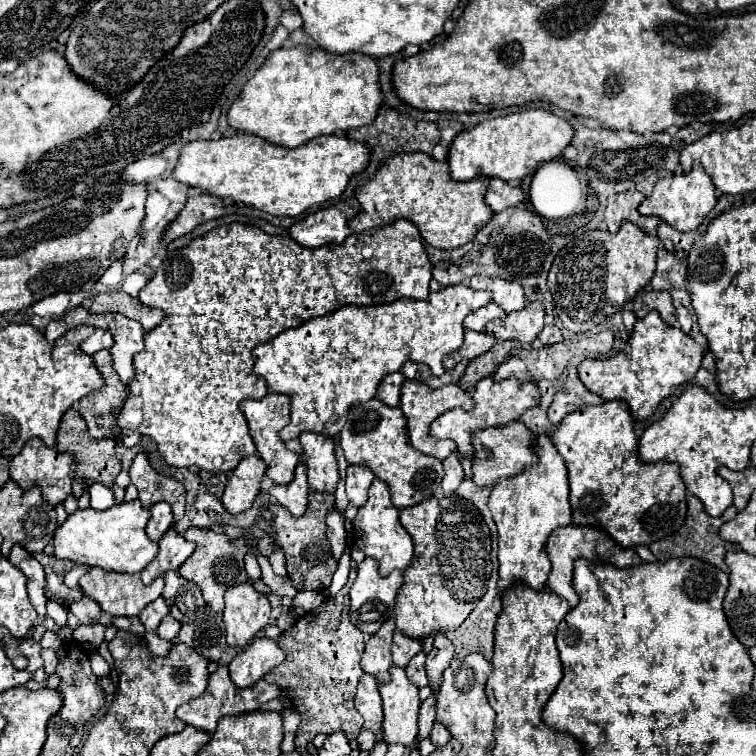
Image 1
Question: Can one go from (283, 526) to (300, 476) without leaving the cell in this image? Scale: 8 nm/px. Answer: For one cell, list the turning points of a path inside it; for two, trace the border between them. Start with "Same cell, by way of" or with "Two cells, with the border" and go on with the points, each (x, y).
Two cells, with the border (274, 501), (286, 507), (292, 516), (300, 517), (308, 507), (309, 493), (311, 491)

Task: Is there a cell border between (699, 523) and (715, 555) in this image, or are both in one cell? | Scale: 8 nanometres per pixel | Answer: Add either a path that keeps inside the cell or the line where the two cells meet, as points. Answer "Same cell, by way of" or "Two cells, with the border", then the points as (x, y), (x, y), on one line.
Same cell, by way of (711, 555)

